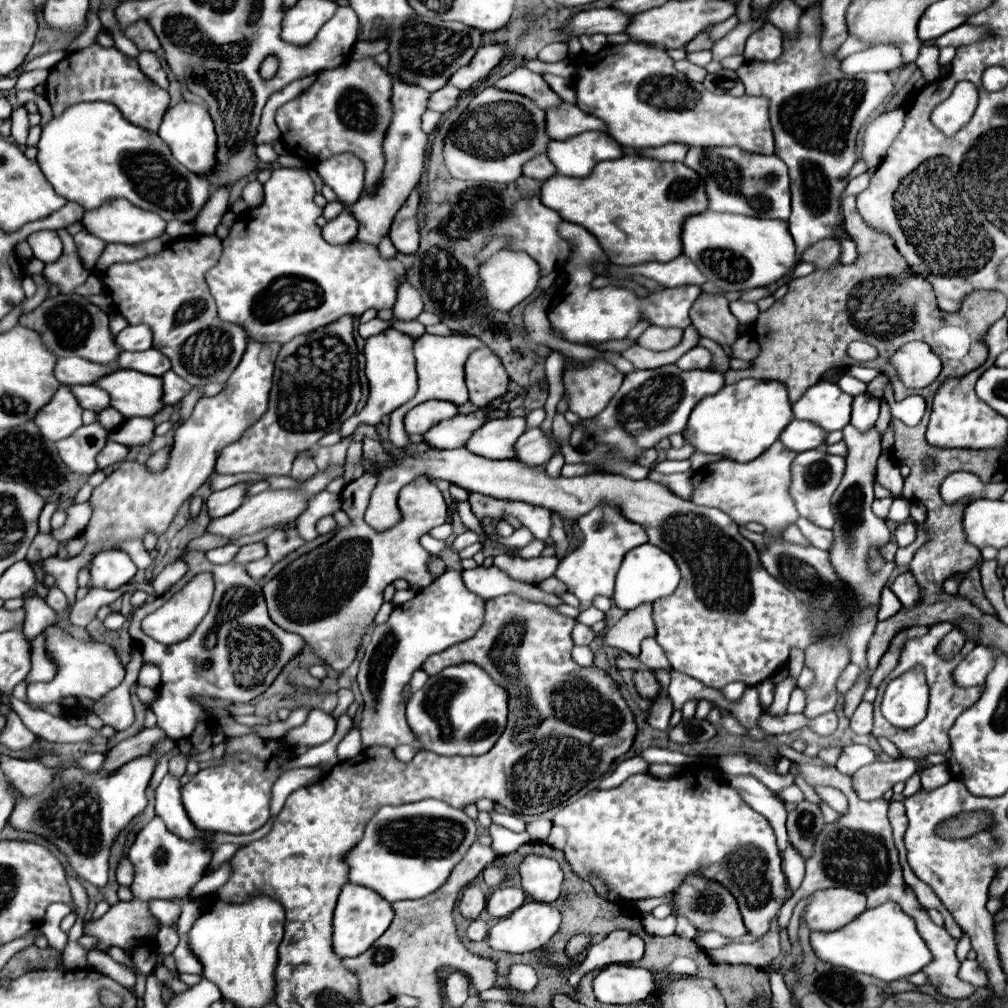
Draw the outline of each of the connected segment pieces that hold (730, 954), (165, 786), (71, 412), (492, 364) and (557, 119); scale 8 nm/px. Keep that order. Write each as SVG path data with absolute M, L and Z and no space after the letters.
M772 922L772 928L762 940L752 944L730 944L724 948L716 948L708 951L714 962L718 964L752 964L752 966L766 966L780 954L780 938L776 934L778 922Z
M172 774L164 776L156 788L156 814L166 822L166 828L172 834L184 840L198 840L200 832L190 824L180 800L180 778Z
M60 386L46 408L36 414L34 422L38 424L42 436L58 442L82 426L82 412L84 410L70 392L70 386Z
M478 348L466 360L466 386L470 392L470 402L474 406L484 406L508 390L508 374L500 358L490 348Z
M560 104L558 108L546 110L546 122L548 122L548 134L554 140L564 140L568 136L578 136L586 130L600 130L606 132L606 124L602 120L594 120L594 116L582 112L578 106L572 104Z

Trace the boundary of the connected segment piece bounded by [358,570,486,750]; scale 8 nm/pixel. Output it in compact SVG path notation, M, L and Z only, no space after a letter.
M446 570L446 574L426 586L422 592L418 592L410 602L396 606L388 622L374 628L372 640L366 646L358 670L358 684L364 696L360 726L364 748L394 748L398 744L410 744L416 750L422 750L422 744L406 724L402 690L428 656L438 654L452 644L464 642L478 632L484 620L484 604L486 602L482 600L482 596L474 596L466 590L460 572Z

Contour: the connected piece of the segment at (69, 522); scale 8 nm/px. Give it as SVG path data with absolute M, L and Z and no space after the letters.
M88 502L70 504L68 508L64 508L64 512L66 512L66 524L60 530L52 530L52 534L58 542L68 540L68 538L76 536L80 530L84 530L84 526L90 520L90 504Z

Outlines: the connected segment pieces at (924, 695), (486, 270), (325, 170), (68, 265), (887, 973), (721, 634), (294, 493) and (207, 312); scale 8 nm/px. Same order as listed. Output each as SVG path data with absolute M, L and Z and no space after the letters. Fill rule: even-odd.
M912 668L894 678L882 700L884 718L898 728L912 728L926 718L928 708L928 684L924 668Z
M500 250L494 256L490 256L480 266L480 280L482 288L486 292L486 302L496 310L512 310L520 302L524 302L538 286L540 268L532 256L526 256L526 252L514 252L514 250Z
M338 154L316 166L322 182L328 184L338 200L352 206L364 192L364 166L354 154Z
M64 228L58 230L58 236L64 244L64 252L58 262L46 264L44 278L46 278L48 286L58 286L60 294L72 294L80 284L86 282L90 272L80 264L72 236Z
M894 902L866 910L838 932L812 932L810 942L814 952L834 966L844 966L852 972L876 976L884 982L894 982L920 972L932 960L932 952L920 938L916 924Z
M466 448L432 450L426 454L398 458L392 468L388 466L380 474L382 476L366 512L366 522L376 532L390 530L398 524L400 512L398 506L394 506L398 492L406 486L406 482L420 474L458 484L468 492L542 506L558 512L572 524L578 522L578 516L584 516L590 508L596 508L602 502L618 504L618 510L622 510L626 520L636 522L646 530L650 544L660 546L676 560L682 580L672 596L654 604L654 620L658 628L656 640L666 650L674 670L684 672L710 688L724 688L730 682L756 686L778 672L780 664L788 660L792 648L808 648L820 640L820 630L814 624L814 612L810 612L810 606L802 604L786 586L762 568L754 544L738 532L738 524L734 524L734 520L718 508L696 506L692 500L674 496L674 492L670 492L664 484L648 478L636 482L608 472L578 478L550 478L546 474L546 466L526 466L516 458L490 460L472 454ZM682 528L692 528L692 548L680 544L680 540L686 540ZM682 626L688 630L690 626L698 628L702 630L702 636L682 636Z
M330 466L328 470L320 470L312 480L304 482L298 490L264 490L264 492L260 492L258 496L246 498L236 512L232 512L232 514L228 514L228 516L224 516L224 518L210 520L208 532L210 532L210 534L216 534L216 536L230 538L230 540L236 540L236 538L240 538L240 536L250 536L250 534L256 534L256 532L260 532L260 530L264 530L264 528L276 526L276 524L292 522L294 518L298 518L298 516L304 512L308 498L312 498L312 496L316 496L318 492L322 492L322 490L326 488L326 484L328 484L332 478L340 476L342 472L344 472L342 466Z
M198 234L174 240L162 252L132 264L112 264L102 276L118 312L130 324L144 322L150 326L154 348L166 354L172 370L192 386L226 382L248 344L248 336L240 326L218 318L214 298L204 280L204 274L218 262L220 254L222 242L218 236Z

